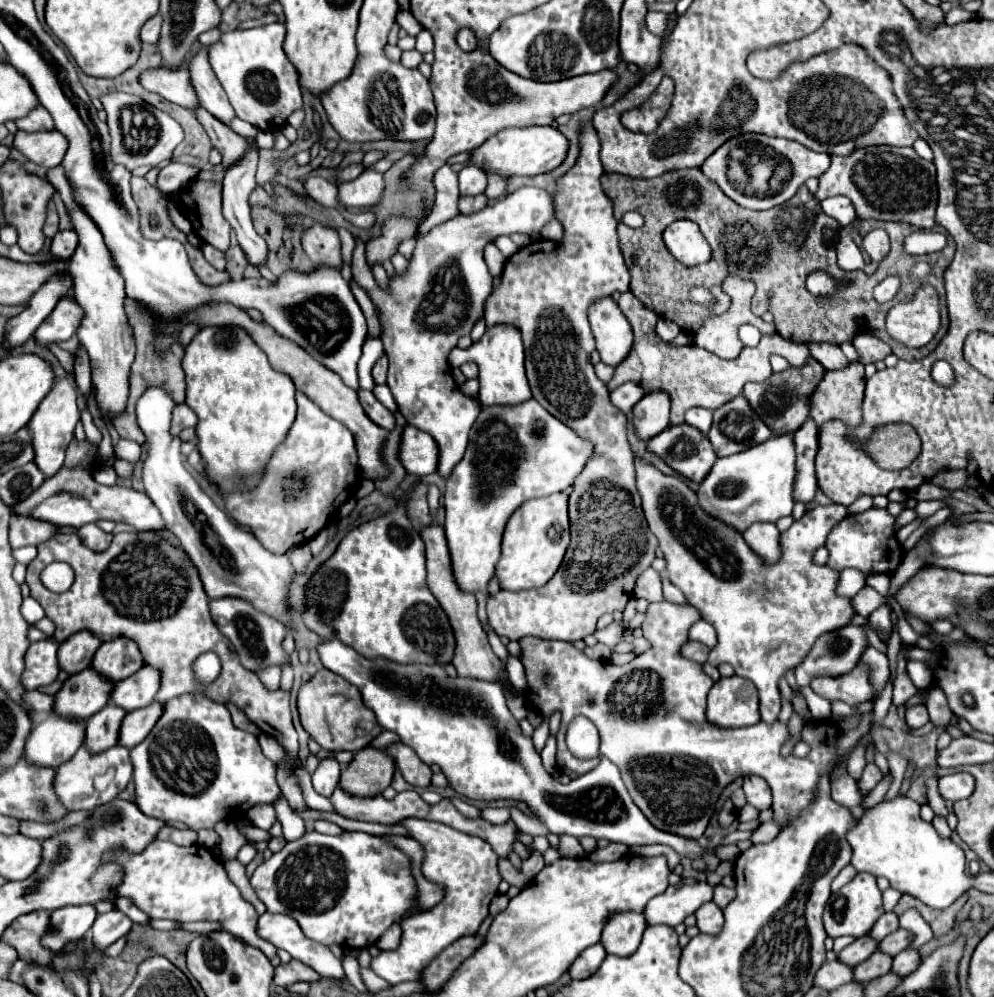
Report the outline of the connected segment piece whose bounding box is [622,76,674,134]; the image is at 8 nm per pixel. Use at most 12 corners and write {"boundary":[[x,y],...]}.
{"boundary":[[664,76],[642,106],[622,114],[632,132],[652,134],[666,118],[674,82]]}

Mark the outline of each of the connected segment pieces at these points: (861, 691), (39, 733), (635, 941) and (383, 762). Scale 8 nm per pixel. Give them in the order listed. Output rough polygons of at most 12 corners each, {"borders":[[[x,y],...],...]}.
{"borders":[[[864,666],[810,688],[826,700],[856,706],[872,696]],[[54,712],[26,740],[30,766],[58,768],[84,740],[84,722]],[[620,912],[602,932],[606,954],[630,956],[640,946],[644,914]],[[362,748],[342,770],[352,796],[378,796],[392,782],[394,762]]]}

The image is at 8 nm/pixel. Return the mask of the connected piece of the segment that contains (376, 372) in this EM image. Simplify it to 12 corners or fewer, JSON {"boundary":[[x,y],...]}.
{"boundary":[[386,354],[374,364],[372,376],[377,385],[386,383]]}

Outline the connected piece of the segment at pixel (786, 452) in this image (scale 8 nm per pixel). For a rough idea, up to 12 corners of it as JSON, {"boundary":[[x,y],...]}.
{"boundary":[[792,436],[718,458],[696,492],[738,532],[792,514]]}

